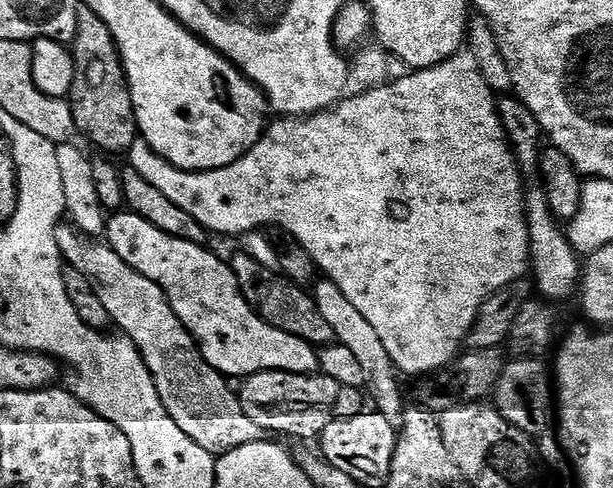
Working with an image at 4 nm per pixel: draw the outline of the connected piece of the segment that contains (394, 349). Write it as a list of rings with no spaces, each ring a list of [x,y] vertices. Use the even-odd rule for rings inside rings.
[[[460,51],[452,60],[404,74],[404,77],[396,76],[363,95],[357,95],[355,98],[343,97],[338,105],[325,109],[322,113],[315,113],[312,117],[283,117],[275,119],[279,121],[272,120],[264,129],[263,138],[244,157],[237,159],[237,163],[229,167],[190,173],[178,169],[173,163],[157,155],[157,151],[153,151],[153,147],[149,147],[149,143],[142,139],[136,139],[133,143],[129,165],[153,187],[157,187],[166,199],[187,211],[198,223],[211,230],[212,234],[242,235],[256,232],[260,227],[267,227],[263,225],[271,225],[270,227],[278,227],[286,233],[292,233],[297,243],[301,243],[301,247],[305,247],[305,251],[309,251],[309,255],[315,260],[316,270],[326,280],[335,283],[348,297],[349,303],[353,303],[353,307],[357,307],[357,311],[361,311],[361,315],[365,315],[367,322],[376,329],[381,343],[385,343],[385,351],[389,351],[389,359],[393,359],[396,370],[403,375],[430,375],[444,369],[459,356],[467,334],[475,326],[475,316],[478,315],[483,301],[492,297],[498,289],[515,284],[528,272],[531,248],[527,230],[525,185],[519,182],[521,170],[515,164],[515,155],[503,133],[496,94],[492,93],[489,83],[485,83],[481,67],[477,67],[477,59],[473,59],[470,51]]]

